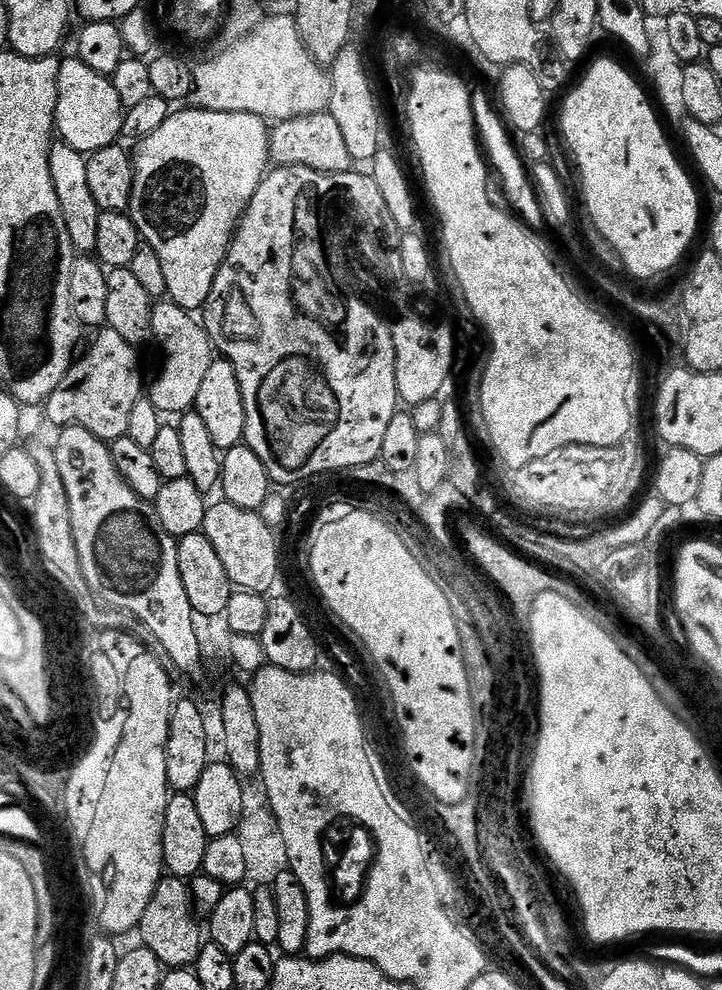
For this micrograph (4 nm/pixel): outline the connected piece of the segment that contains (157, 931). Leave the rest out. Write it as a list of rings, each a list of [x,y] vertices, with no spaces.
[[[161,879],[159,886],[154,890],[154,898],[150,898],[150,906],[146,906],[146,914],[142,914],[140,919],[139,943],[149,948],[168,970],[187,969],[195,965],[200,957],[202,924],[196,921],[196,916],[192,913],[192,896],[188,893],[188,887],[183,880]]]

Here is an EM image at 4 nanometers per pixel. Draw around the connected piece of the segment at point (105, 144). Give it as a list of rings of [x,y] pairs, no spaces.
[[[79,58],[64,60],[60,66],[60,73],[56,79],[56,123],[54,132],[62,139],[63,147],[73,148],[81,154],[100,152],[103,148],[111,148],[120,140],[120,131],[124,121],[126,109],[120,103],[118,92],[114,90],[111,79],[106,76],[99,76],[94,70],[85,66]]]

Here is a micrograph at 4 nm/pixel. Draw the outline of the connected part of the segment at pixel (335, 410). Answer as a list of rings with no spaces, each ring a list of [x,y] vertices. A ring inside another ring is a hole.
[[[312,352],[308,354],[308,358],[280,358],[278,364],[274,364],[274,368],[260,380],[252,402],[244,402],[243,443],[252,453],[256,456],[262,454],[263,458],[270,448],[278,448],[288,428],[292,428],[294,424],[298,424],[308,416],[310,416],[310,452],[320,452],[320,448],[334,436],[334,432],[338,434],[338,426],[342,420],[342,404],[328,378],[328,370],[322,364],[320,356],[312,356]]]

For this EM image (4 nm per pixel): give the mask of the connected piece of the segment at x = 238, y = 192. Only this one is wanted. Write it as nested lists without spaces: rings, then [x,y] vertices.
[[[191,106],[185,112],[173,111],[150,134],[145,140],[139,141],[135,145],[132,161],[132,193],[128,199],[126,214],[132,219],[132,225],[140,234],[141,241],[146,245],[147,251],[153,252],[158,262],[161,263],[162,274],[164,275],[164,287],[166,296],[171,303],[183,308],[189,314],[196,314],[203,309],[204,303],[210,298],[210,290],[214,286],[214,278],[222,266],[222,262],[228,253],[228,247],[232,245],[232,238],[236,234],[236,227],[240,225],[240,219],[244,216],[244,211],[250,206],[258,186],[264,181],[264,177],[270,168],[270,157],[268,154],[268,141],[270,139],[269,129],[264,129],[265,121],[259,116],[249,112],[209,112],[207,108]]]

